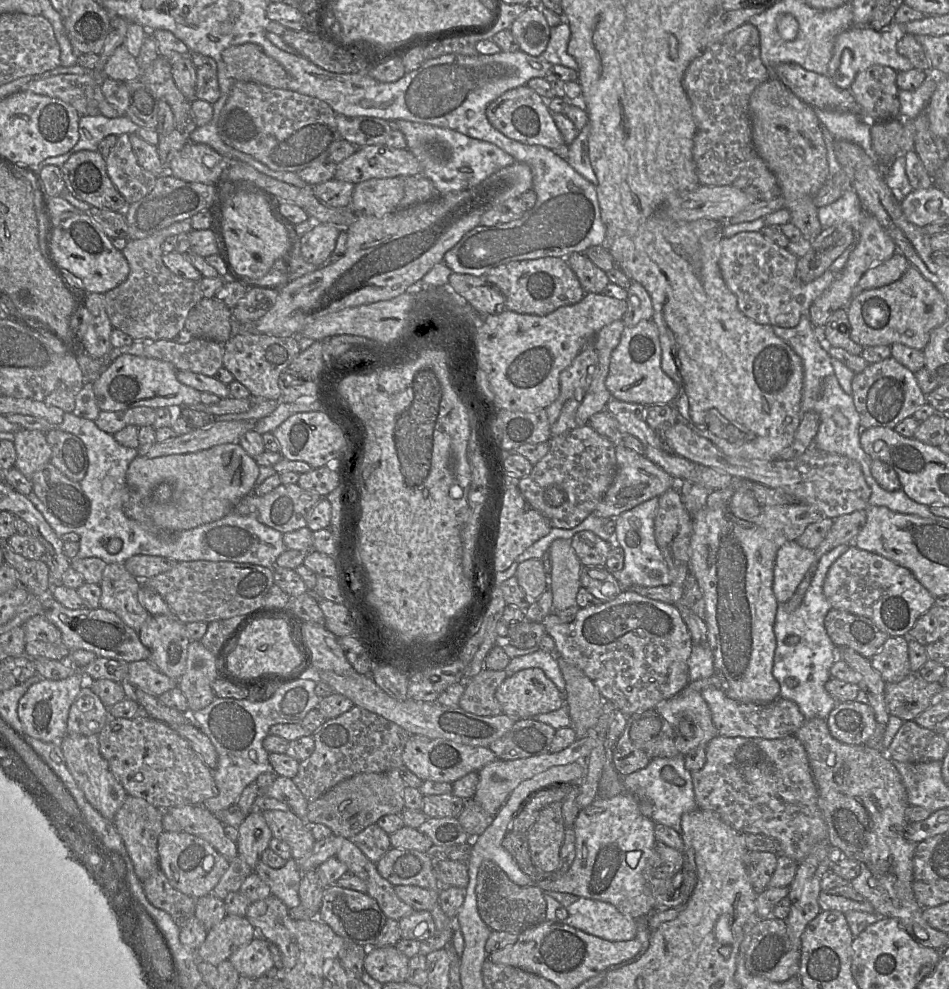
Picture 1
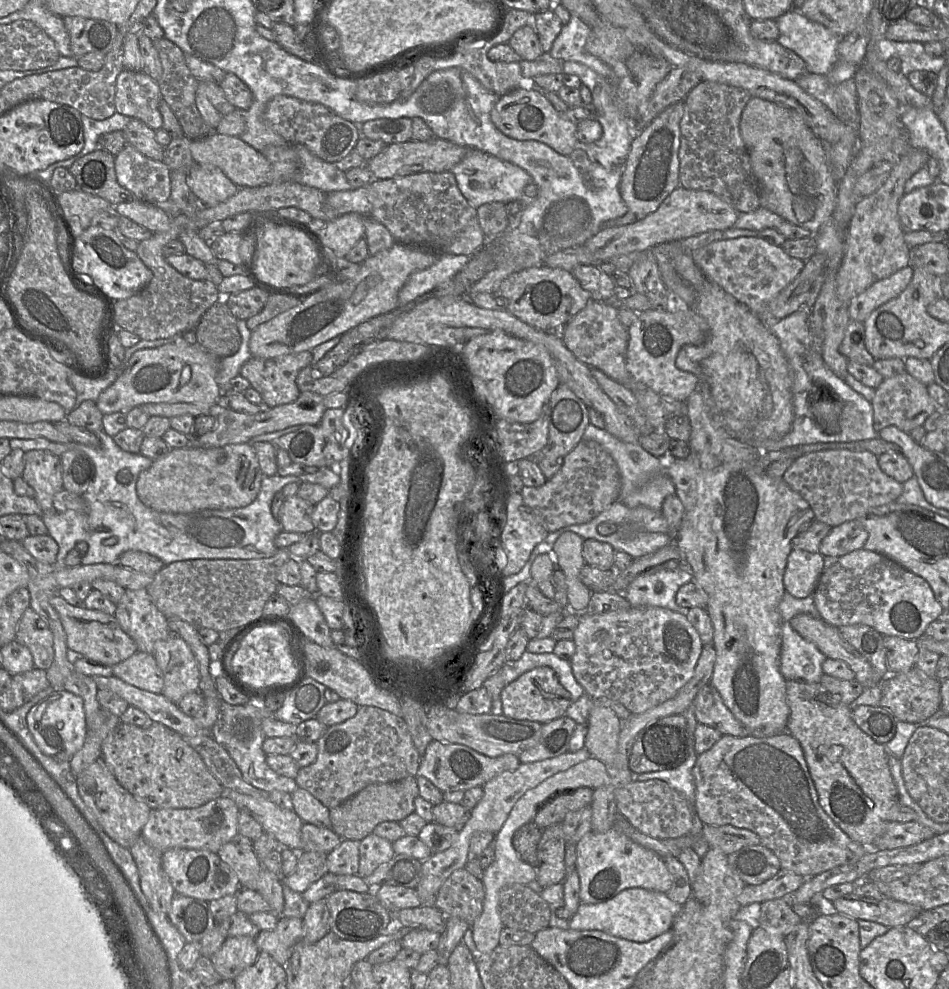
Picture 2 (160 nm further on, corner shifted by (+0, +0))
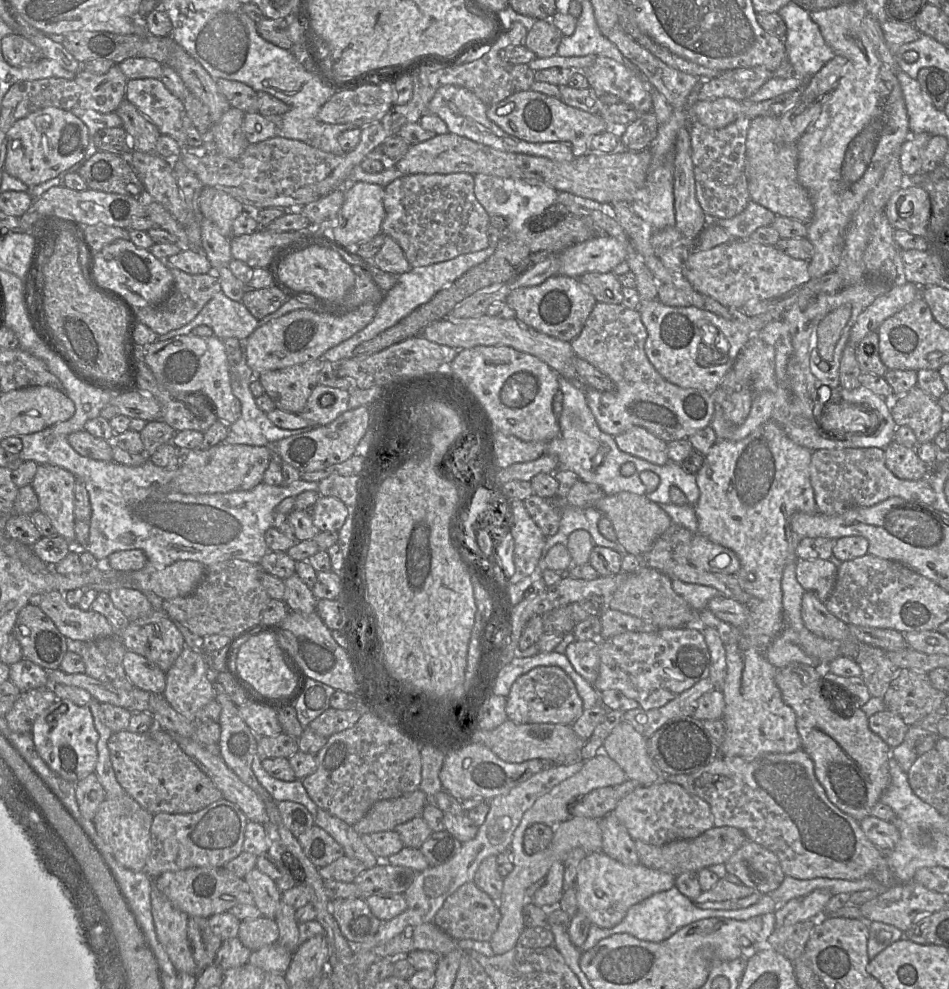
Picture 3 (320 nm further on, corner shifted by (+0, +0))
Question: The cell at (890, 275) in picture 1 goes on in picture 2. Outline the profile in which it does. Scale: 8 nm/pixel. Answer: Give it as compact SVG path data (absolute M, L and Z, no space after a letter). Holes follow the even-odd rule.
M906 266L855 296L848 304L850 319L863 323L875 309L900 295L910 283L912 275L913 267Z

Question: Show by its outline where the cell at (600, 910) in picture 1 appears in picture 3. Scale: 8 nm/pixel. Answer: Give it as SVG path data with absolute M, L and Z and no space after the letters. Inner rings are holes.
M675 885L667 891L655 893L652 896L644 899L643 901L633 905L628 910L623 920L612 928L602 928L592 924L590 926L588 937L581 950L590 949L594 947L600 940L617 933L628 933L640 940L659 942L669 938L683 926L701 919L726 918L743 921L756 916L773 914L777 909L778 907L770 895L763 895L756 904L743 909L701 909L695 906L693 900L682 894Z

